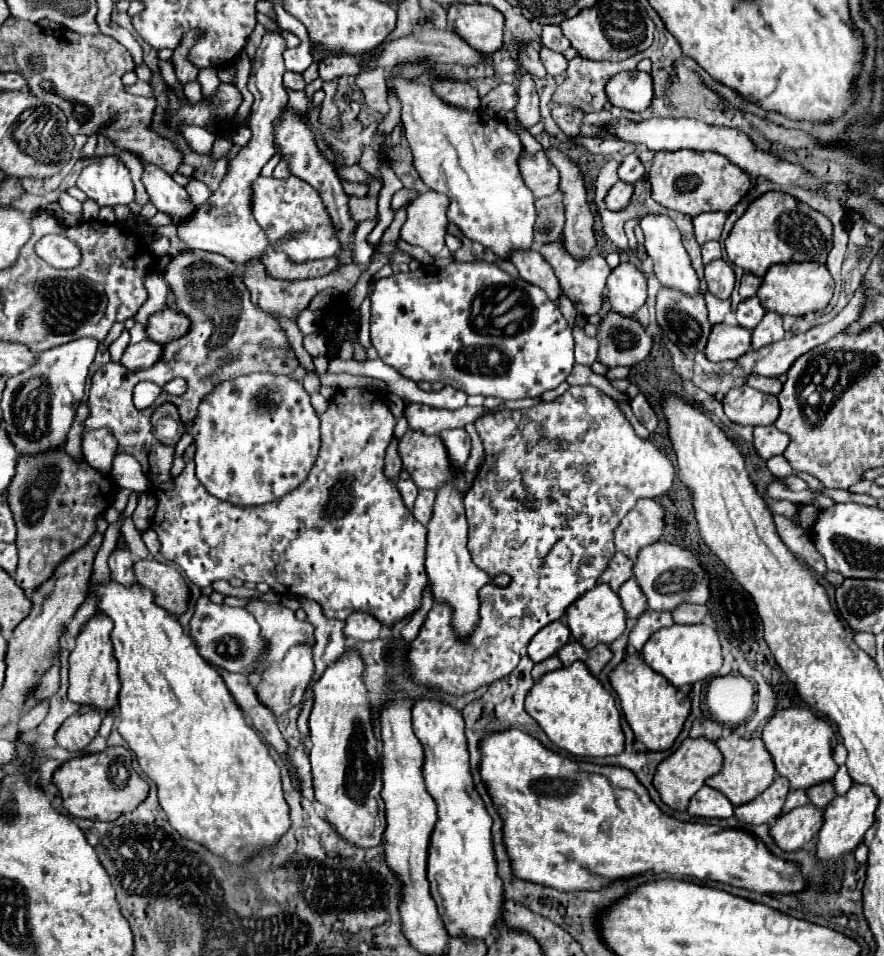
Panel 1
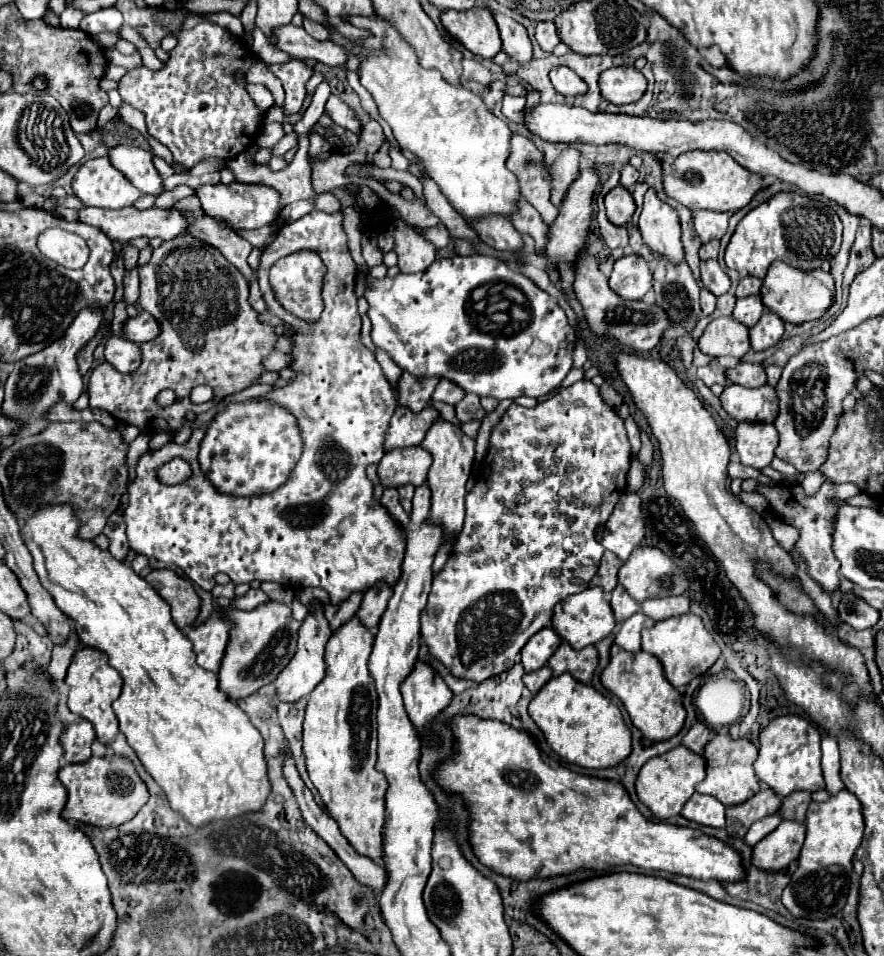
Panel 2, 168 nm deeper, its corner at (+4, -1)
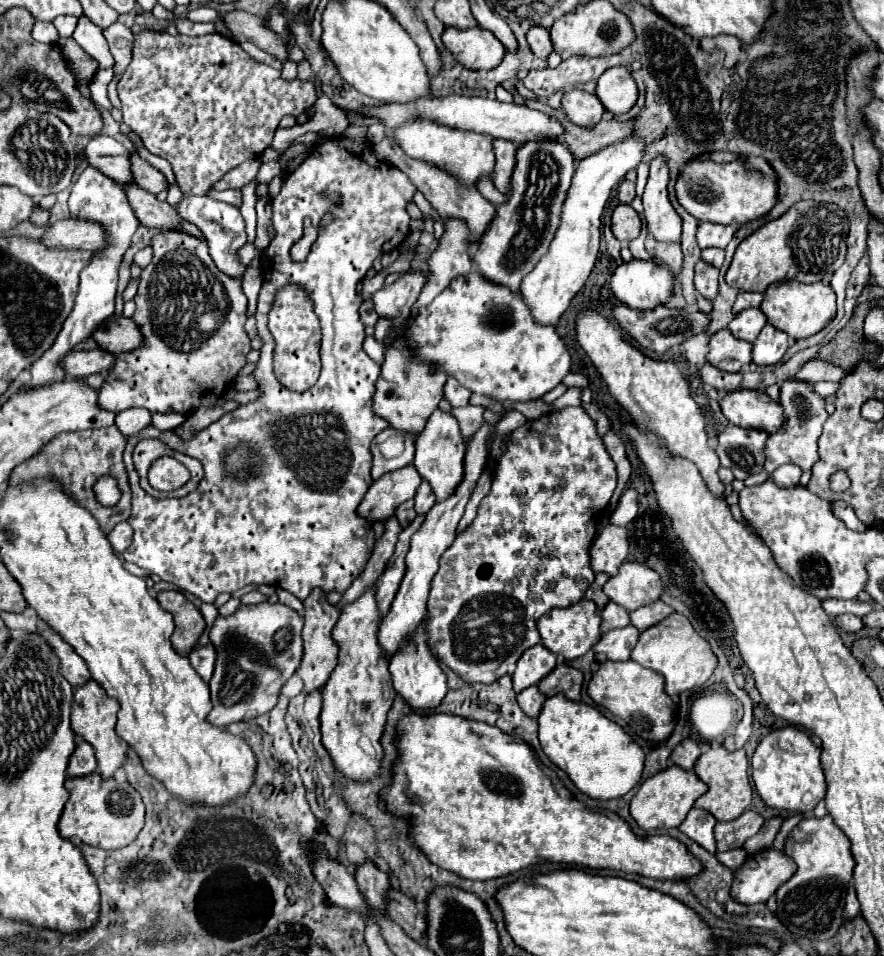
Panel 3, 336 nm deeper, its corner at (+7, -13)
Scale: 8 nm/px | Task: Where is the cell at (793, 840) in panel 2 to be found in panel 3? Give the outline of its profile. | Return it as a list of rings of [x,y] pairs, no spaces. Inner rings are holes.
[[[766,848],[748,856],[742,868],[736,870],[732,896],[742,904],[766,902],[784,880],[792,878],[792,872],[796,872],[796,864],[784,856],[784,850]]]

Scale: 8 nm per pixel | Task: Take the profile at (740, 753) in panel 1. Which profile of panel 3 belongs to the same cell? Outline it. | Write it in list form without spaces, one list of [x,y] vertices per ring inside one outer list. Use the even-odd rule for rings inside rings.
[[[722,746],[710,748],[706,754],[702,754],[696,760],[694,772],[698,774],[698,778],[702,782],[708,784],[708,792],[702,794],[694,802],[696,808],[708,810],[716,820],[734,820],[744,810],[750,808],[750,802],[752,802],[752,784],[750,784],[750,778],[748,778],[748,760],[746,760],[746,752],[744,750],[728,752]]]

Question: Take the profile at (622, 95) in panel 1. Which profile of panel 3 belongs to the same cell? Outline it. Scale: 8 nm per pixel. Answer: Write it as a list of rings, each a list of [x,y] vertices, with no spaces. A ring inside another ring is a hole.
[[[608,68],[596,86],[596,96],[614,116],[626,114],[638,100],[638,86],[628,68]]]

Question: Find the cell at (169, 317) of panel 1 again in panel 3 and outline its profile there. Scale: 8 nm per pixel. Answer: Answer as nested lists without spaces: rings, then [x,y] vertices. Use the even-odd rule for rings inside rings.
[[[124,316],[110,318],[92,334],[92,338],[98,342],[100,348],[112,354],[132,352],[132,348],[138,348],[142,344],[140,328],[130,318]]]

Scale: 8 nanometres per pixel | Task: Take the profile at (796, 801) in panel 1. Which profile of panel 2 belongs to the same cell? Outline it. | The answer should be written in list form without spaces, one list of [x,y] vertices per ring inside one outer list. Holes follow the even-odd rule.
[[[767,816],[767,818],[763,818],[763,820],[757,820],[757,822],[747,830],[747,834],[743,836],[745,844],[755,846],[761,838],[765,838],[771,830],[775,830],[775,828],[779,826],[777,822],[779,822],[779,820],[775,820],[775,816]]]

